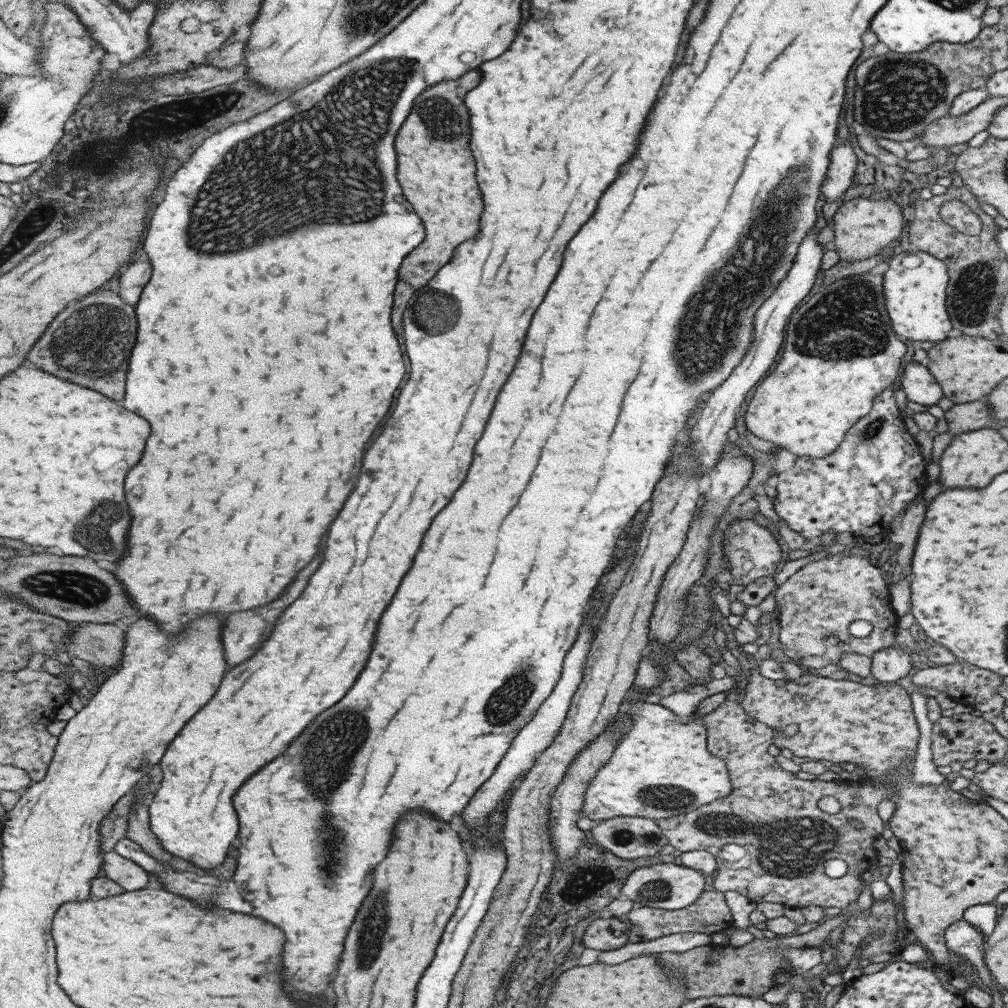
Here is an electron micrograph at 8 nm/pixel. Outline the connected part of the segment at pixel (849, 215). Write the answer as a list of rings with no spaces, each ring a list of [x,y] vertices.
[[[846,198],[846,201],[837,208],[831,218],[831,232],[833,241],[831,247],[837,250],[839,261],[863,261],[875,255],[881,248],[893,244],[902,232],[903,218],[899,206],[893,200],[867,198]]]

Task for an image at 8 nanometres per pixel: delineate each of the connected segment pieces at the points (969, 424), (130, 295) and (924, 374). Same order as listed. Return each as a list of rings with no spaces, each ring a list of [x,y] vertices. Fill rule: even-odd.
[[[984,399],[953,404],[944,412],[947,434],[958,435],[987,426],[992,414]]]
[[[151,260],[134,262],[121,275],[121,286],[118,293],[129,304],[137,306],[145,286],[151,280],[152,274],[153,265],[151,265]]]
[[[915,362],[905,363],[903,374],[899,378],[907,401],[925,407],[937,405],[937,401],[943,397],[940,386],[926,366]]]

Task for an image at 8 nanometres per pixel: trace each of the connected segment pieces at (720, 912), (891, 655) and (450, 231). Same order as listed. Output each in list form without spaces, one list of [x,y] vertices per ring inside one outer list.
[[[703,891],[695,902],[679,910],[663,910],[656,908],[637,907],[626,912],[623,917],[630,922],[628,942],[647,942],[668,934],[694,932],[712,935],[732,928],[732,918],[723,893]]]
[[[894,645],[882,648],[870,656],[870,673],[879,684],[894,684],[903,682],[911,665],[906,649]]]
[[[477,68],[457,80],[443,80],[424,90],[397,136],[401,186],[405,186],[405,196],[413,202],[417,214],[425,218],[427,226],[425,242],[421,242],[421,246],[409,254],[405,266],[401,266],[401,278],[416,290],[427,286],[440,269],[451,262],[459,244],[479,234],[485,204],[477,184],[475,156],[469,150],[469,138],[473,138],[473,134],[466,98],[482,76]]]

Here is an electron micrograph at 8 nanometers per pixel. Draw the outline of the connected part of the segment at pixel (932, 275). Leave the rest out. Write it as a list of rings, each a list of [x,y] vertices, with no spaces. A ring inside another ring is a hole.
[[[901,252],[892,256],[889,268],[882,274],[881,288],[884,307],[895,334],[913,341],[939,342],[947,339],[951,323],[945,308],[948,274],[945,264],[925,252]]]

